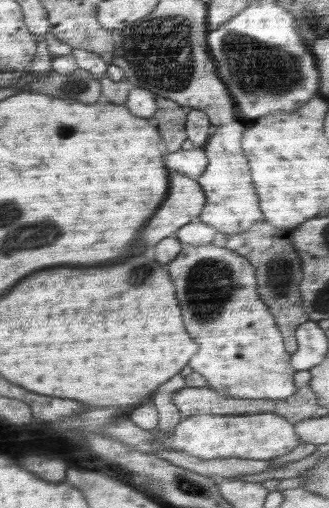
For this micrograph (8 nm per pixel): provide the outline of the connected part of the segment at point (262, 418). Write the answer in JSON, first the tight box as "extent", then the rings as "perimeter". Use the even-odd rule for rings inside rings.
{"extent":[157,413,302,461],"perimeter":[[[273,413],[247,415],[193,415],[181,419],[175,431],[165,437],[157,436],[157,440],[165,446],[178,449],[182,453],[199,457],[200,459],[219,459],[221,457],[239,457],[244,459],[259,459],[270,461],[292,451],[297,444],[302,443],[295,435],[293,424],[285,417]]]}

